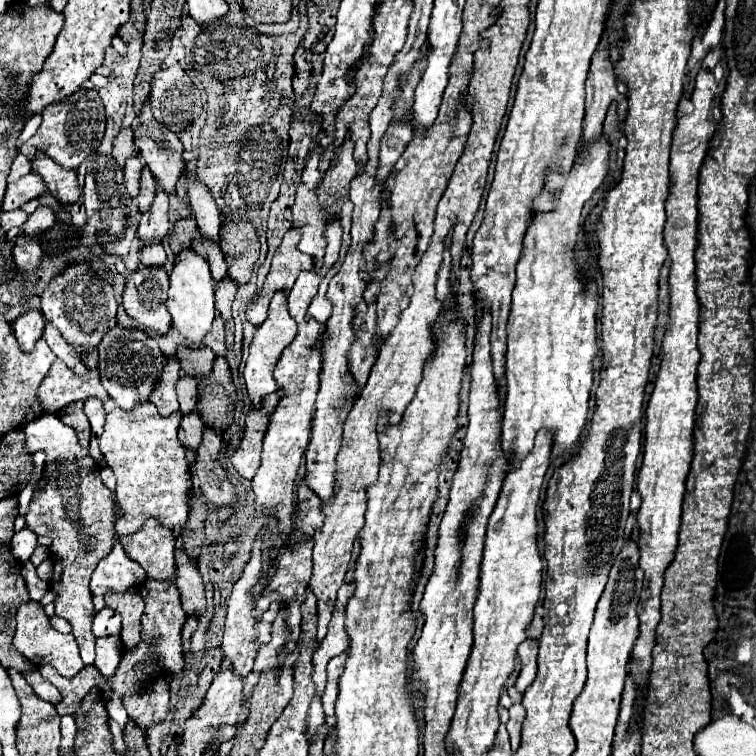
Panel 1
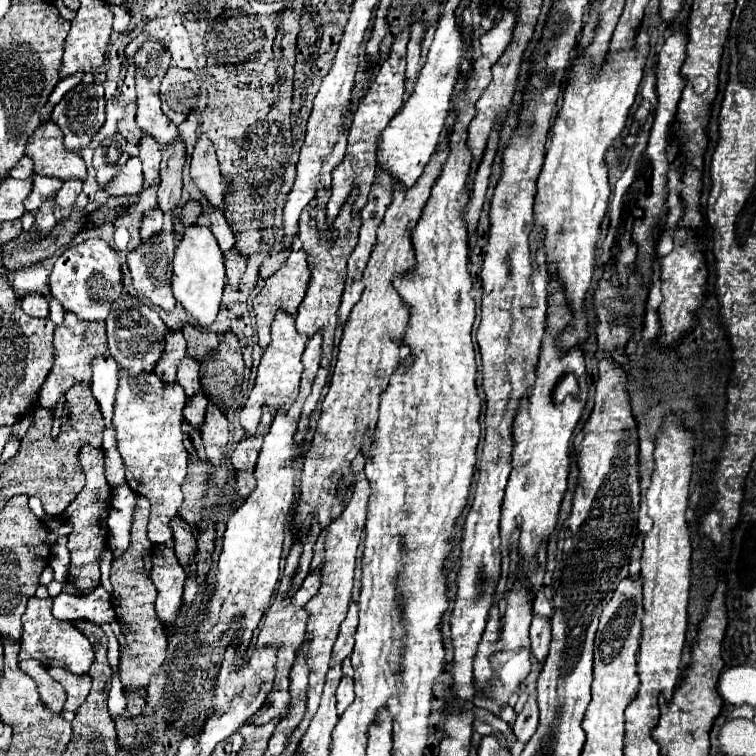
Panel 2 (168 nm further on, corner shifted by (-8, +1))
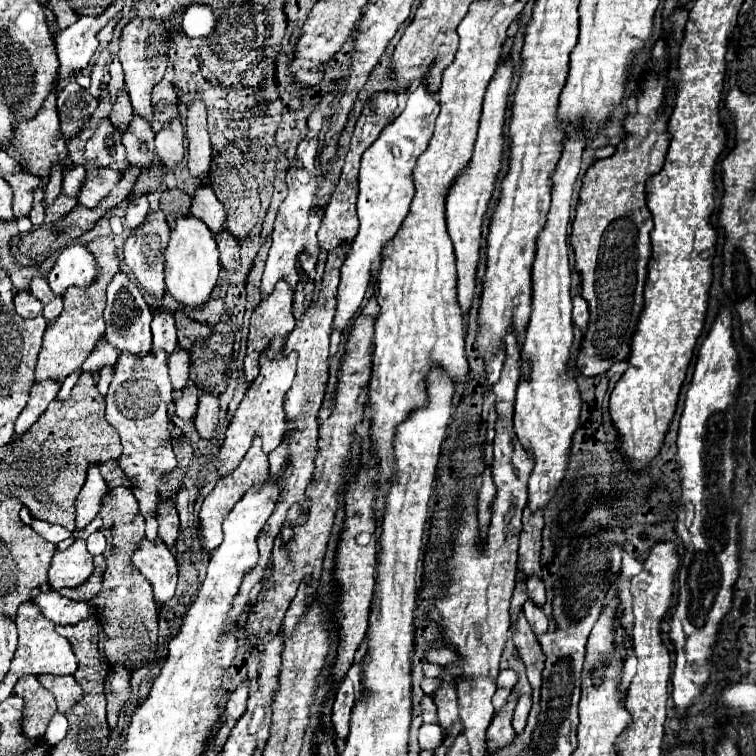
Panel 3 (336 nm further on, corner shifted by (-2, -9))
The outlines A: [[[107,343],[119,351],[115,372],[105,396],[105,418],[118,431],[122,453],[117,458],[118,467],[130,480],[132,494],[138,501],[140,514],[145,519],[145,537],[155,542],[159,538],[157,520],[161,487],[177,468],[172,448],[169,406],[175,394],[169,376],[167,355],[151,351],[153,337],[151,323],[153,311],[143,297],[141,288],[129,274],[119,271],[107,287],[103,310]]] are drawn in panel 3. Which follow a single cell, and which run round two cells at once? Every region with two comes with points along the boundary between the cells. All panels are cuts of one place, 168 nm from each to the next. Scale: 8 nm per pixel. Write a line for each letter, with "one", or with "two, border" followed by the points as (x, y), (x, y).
A: two, border (151, 351), (141, 358), (128, 351), (119, 353)

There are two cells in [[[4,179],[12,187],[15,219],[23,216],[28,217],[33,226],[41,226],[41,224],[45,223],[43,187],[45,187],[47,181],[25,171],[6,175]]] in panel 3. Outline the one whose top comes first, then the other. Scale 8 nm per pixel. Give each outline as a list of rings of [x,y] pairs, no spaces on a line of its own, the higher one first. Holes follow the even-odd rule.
[[[25,171],[18,172],[18,174],[6,175],[4,179],[12,187],[15,219],[29,216],[33,205],[34,193],[38,189],[45,187],[47,181]]]
[[[43,188],[38,189],[38,191],[34,193],[33,205],[27,217],[30,218],[29,220],[33,226],[41,226],[41,224],[46,222],[45,206],[43,204]]]

